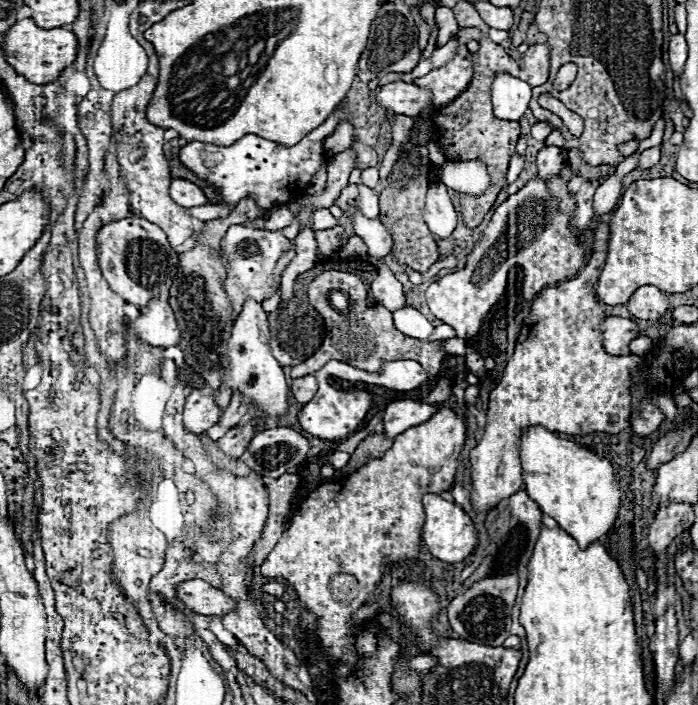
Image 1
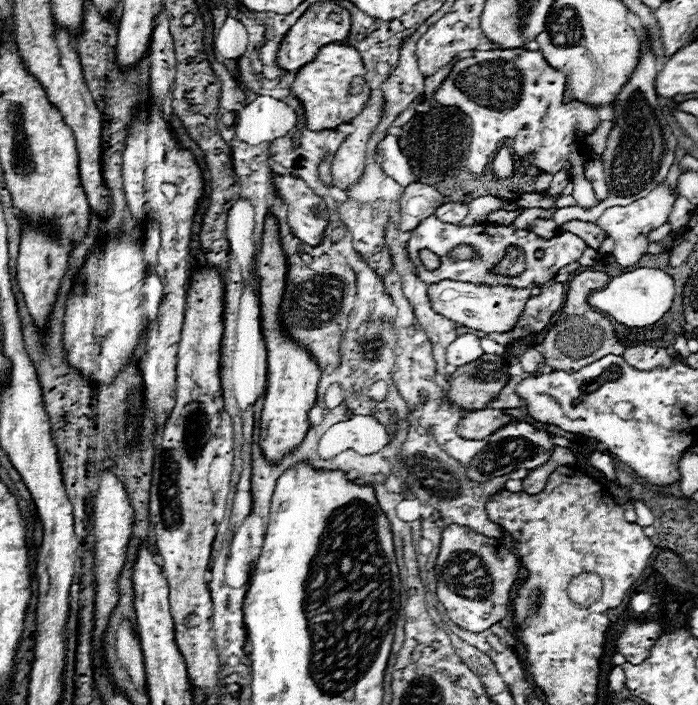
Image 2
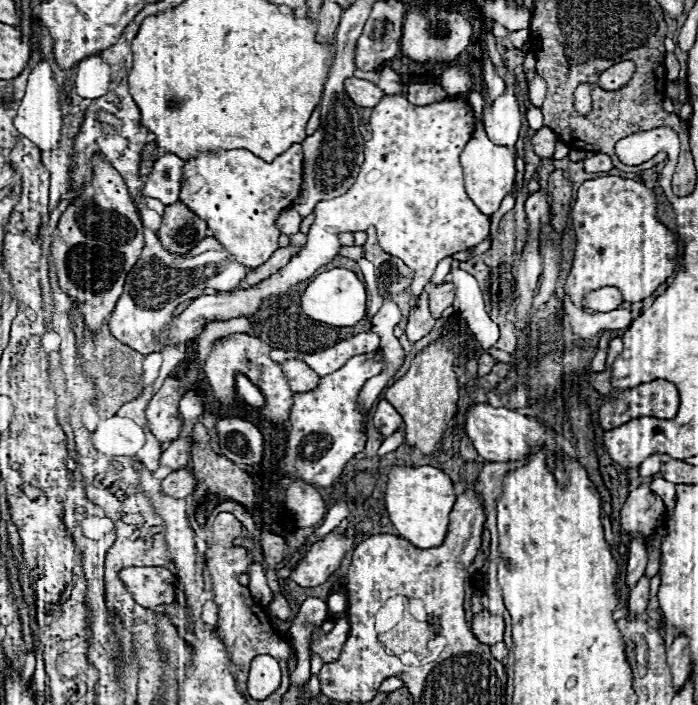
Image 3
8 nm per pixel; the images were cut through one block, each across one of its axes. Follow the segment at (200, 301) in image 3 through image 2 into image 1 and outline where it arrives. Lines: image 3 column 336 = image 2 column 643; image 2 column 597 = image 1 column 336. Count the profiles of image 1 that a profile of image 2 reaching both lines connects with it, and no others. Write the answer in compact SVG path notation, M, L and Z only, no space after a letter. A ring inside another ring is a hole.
M320 208L312 212L312 230L324 230L324 228L332 228L336 226L338 220L330 214L328 208Z

